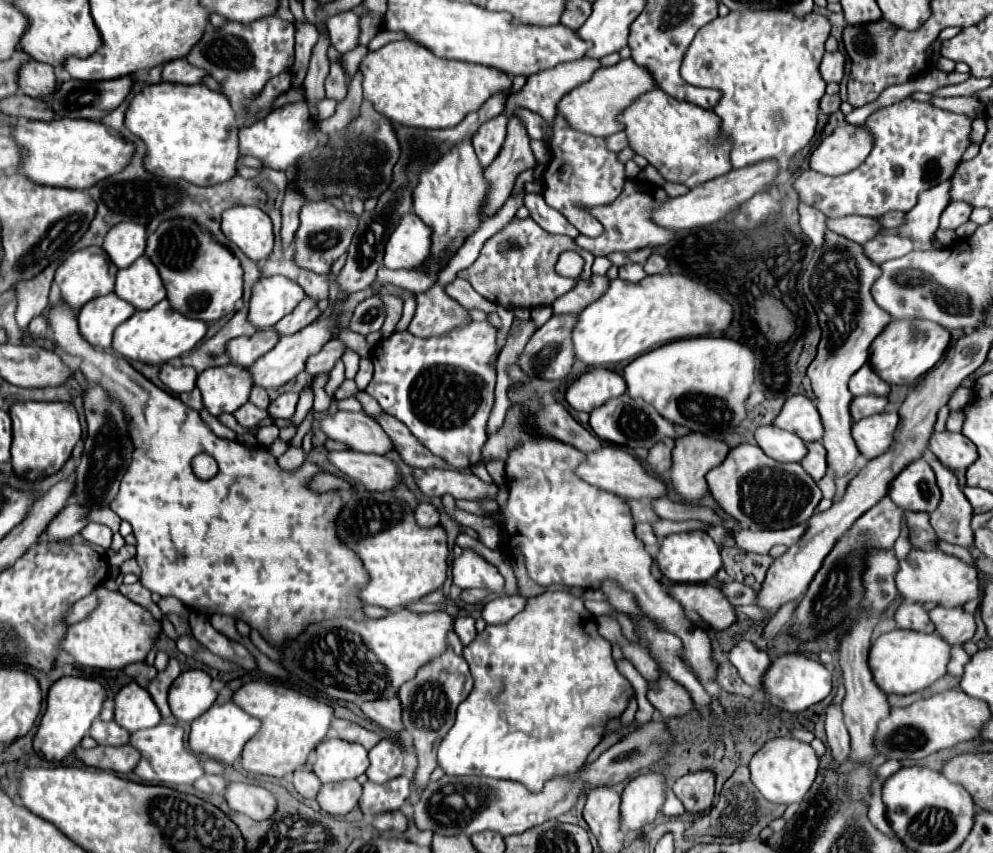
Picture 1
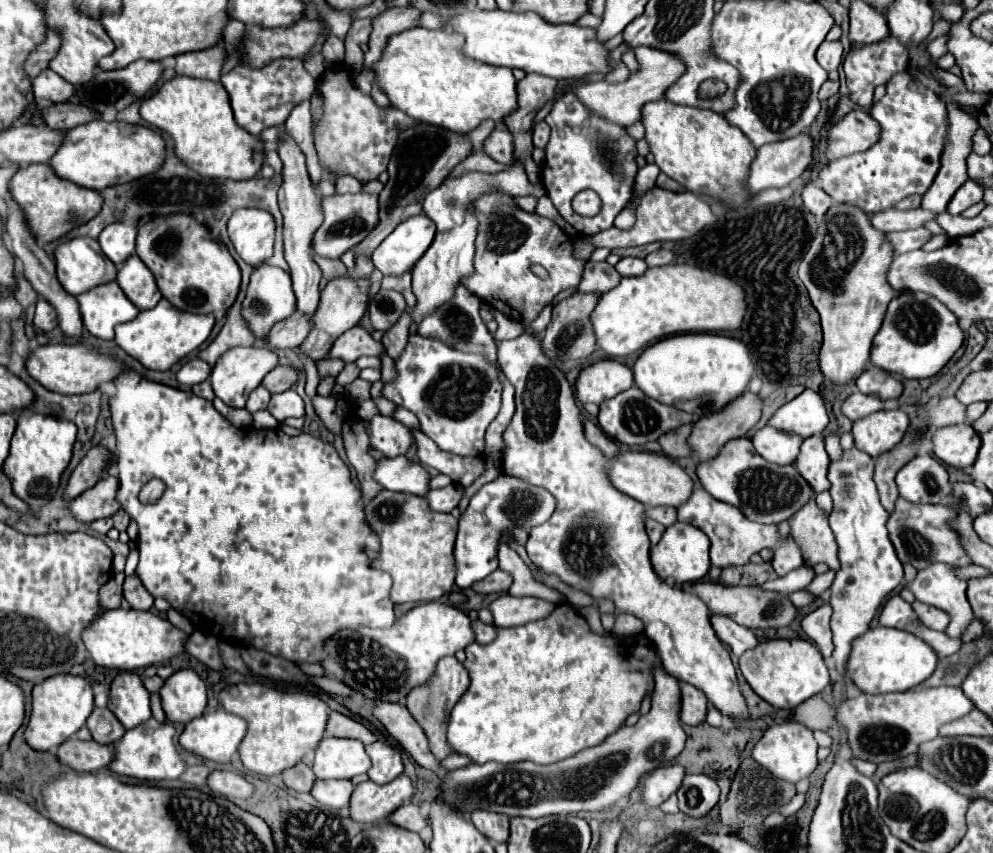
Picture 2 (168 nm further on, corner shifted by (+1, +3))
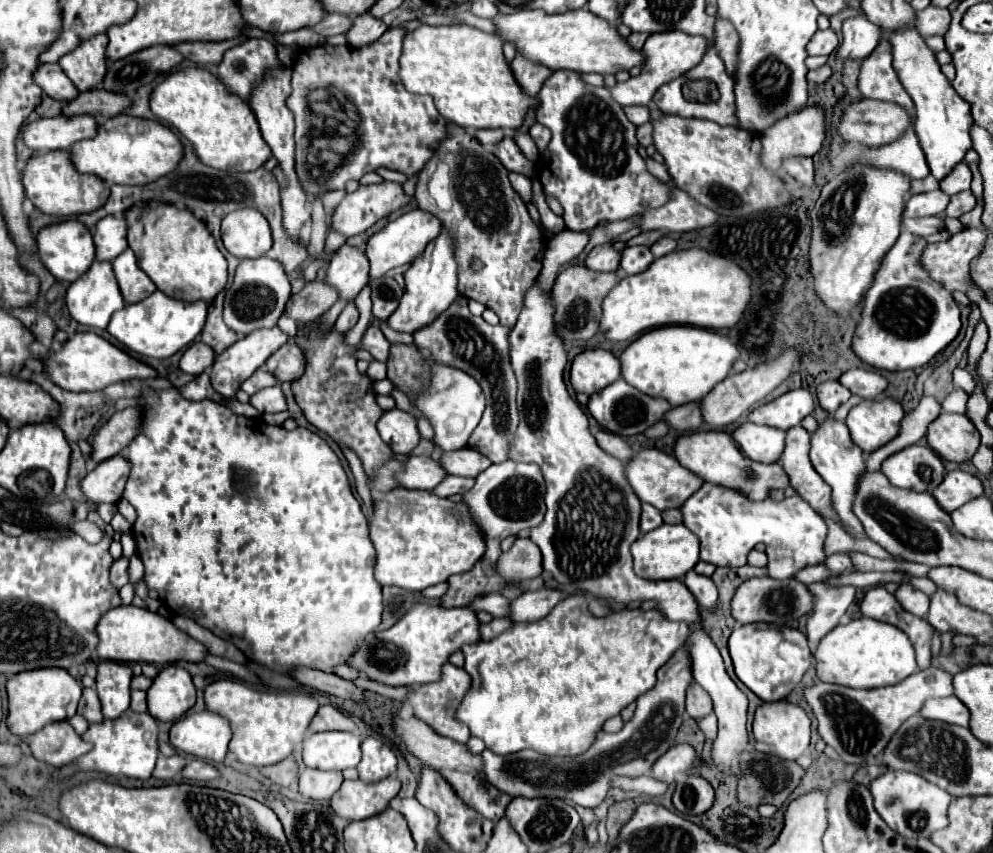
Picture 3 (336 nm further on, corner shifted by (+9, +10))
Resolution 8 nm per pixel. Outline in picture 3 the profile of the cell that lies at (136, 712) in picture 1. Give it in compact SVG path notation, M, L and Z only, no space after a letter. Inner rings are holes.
M102 661L98 665L96 691L104 717L120 717L130 707L130 681L132 669L128 665L116 661Z

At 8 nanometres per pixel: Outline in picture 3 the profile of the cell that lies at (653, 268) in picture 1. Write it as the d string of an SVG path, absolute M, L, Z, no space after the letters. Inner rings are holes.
M662 237L662 239L658 239L658 241L652 245L652 253L654 253L654 257L668 255L668 253L672 253L674 249L676 249L676 241L670 239L670 237Z

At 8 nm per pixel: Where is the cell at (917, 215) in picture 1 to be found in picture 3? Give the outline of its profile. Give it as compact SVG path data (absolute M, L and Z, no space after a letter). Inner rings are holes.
M914 27L896 31L888 37L894 51L894 69L898 73L898 79L902 81L902 87L910 93L914 101L914 131L918 135L920 147L926 155L928 167L932 175L940 181L944 179L952 167L954 167L954 153L966 153L972 149L970 141L970 105L958 97L946 75L940 71L940 65L934 57L934 53L926 47L924 39Z

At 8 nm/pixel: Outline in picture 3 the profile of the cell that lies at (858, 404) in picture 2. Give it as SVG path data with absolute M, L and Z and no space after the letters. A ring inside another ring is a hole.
M826 381L826 383L820 383L816 387L816 399L820 403L820 407L824 411L828 411L830 415L834 415L834 411L846 403L850 399L850 391L846 387L842 387L838 381Z

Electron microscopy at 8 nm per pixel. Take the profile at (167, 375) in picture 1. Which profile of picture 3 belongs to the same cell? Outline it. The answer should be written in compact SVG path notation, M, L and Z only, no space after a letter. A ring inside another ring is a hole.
M198 341L198 343L192 343L184 353L182 353L182 359L180 359L180 369L190 373L190 375L200 375L204 373L208 367L212 367L214 363L214 351Z

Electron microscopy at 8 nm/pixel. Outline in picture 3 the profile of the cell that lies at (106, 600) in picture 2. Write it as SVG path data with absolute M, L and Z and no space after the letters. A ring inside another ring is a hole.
M120 557L114 561L112 569L110 569L110 581L120 589L128 583L128 557Z

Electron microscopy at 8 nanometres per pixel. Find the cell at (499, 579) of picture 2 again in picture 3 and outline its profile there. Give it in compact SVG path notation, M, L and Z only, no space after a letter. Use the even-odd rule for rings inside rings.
M518 537L512 549L500 555L498 573L514 581L542 575L544 569L542 569L542 555L538 545L534 545L528 537Z

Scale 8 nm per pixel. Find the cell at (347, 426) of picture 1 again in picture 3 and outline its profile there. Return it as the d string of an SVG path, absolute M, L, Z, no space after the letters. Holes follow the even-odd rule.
M400 409L386 411L378 421L378 431L394 453L410 453L420 441L416 417Z

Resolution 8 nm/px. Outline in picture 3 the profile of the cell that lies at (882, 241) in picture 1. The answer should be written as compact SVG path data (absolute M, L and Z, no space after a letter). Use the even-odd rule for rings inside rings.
M940 215L934 217L922 217L922 219L904 219L904 227L914 233L914 235L922 235L928 237L940 229L944 229L944 219Z

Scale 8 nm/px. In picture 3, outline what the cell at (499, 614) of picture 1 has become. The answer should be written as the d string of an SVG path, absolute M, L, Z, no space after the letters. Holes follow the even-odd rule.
M544 587L540 591L530 591L530 593L524 593L520 595L518 599L512 601L512 613L510 613L510 619L514 623L520 623L520 621L538 621L542 617L546 617L550 613L550 609L560 603L562 599L566 599L570 593L568 591L562 591L562 589L550 589L550 587Z

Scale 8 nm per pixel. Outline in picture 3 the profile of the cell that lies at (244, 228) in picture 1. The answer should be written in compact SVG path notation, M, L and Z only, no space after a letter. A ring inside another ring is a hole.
M238 209L222 221L222 243L238 259L260 257L272 247L272 235L266 217L256 209Z

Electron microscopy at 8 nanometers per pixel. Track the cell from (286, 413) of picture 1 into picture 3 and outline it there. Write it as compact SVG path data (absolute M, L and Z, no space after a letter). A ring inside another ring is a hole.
M280 385L266 387L266 389L258 391L258 393L254 393L248 403L254 409L258 409L258 413L278 413L278 411L286 411L288 409Z

